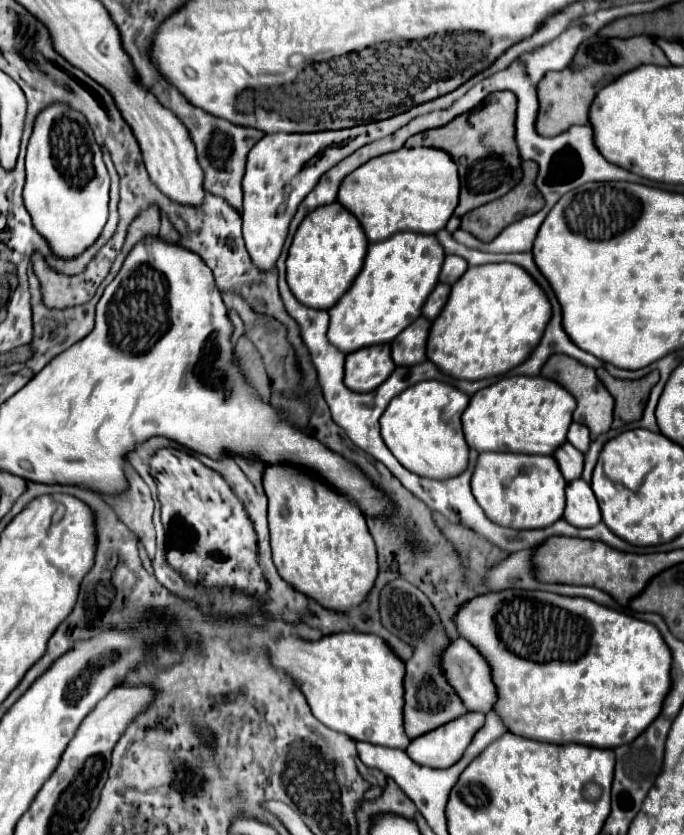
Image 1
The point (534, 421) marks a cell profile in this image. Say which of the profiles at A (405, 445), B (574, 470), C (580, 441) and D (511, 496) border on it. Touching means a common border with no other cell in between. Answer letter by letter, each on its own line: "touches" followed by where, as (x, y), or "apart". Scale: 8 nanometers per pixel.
A: touches (461, 424)
B: touches (558, 447)
C: touches (567, 432)
D: touches (499, 451)

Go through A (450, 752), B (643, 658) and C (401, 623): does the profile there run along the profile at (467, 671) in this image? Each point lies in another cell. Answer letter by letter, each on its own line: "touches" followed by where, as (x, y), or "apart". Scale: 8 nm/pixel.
A: touches (477, 711)
B: touches (487, 663)
C: touches (447, 679)

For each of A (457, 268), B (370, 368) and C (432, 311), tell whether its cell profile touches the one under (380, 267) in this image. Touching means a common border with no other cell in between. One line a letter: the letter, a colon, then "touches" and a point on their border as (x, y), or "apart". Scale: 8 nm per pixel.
A: touches (441, 268)
B: touches (368, 346)
C: touches (427, 298)

